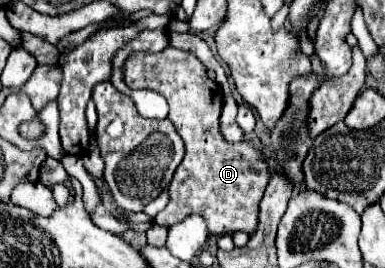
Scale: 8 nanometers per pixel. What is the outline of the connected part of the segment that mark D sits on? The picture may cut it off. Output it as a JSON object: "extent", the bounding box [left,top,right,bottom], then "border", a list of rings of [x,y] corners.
{"extent":[125,47,269,235],"border":[[[167,47],[161,53],[135,53],[125,63],[125,83],[131,89],[153,89],[153,91],[161,93],[169,104],[169,119],[173,121],[177,133],[185,141],[185,159],[181,161],[181,165],[177,167],[175,175],[173,175],[173,181],[169,183],[171,201],[155,217],[155,223],[171,227],[171,225],[183,221],[187,215],[197,213],[207,219],[209,233],[215,233],[215,235],[225,235],[225,233],[233,235],[235,231],[253,233],[257,227],[257,207],[259,207],[263,191],[269,183],[267,161],[265,161],[265,155],[263,153],[257,155],[257,149],[253,149],[249,143],[229,145],[221,139],[219,113],[221,113],[221,105],[223,105],[223,95],[221,95],[221,87],[217,85],[217,81],[211,81],[207,77],[205,65],[195,55],[175,49],[175,47]]]}

